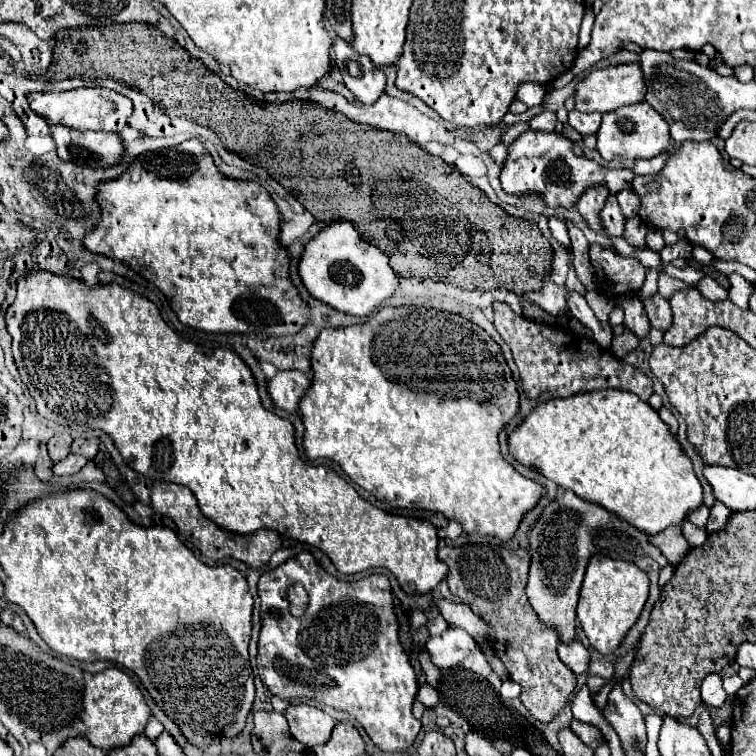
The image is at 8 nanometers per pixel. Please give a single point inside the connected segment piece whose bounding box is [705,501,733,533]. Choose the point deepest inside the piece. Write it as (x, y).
(717, 522)

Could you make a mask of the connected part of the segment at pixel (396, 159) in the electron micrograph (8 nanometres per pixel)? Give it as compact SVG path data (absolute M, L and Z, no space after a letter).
M123 23L113 27L61 29L55 35L53 61L49 65L47 79L59 81L71 77L119 81L143 91L159 109L163 109L163 113L185 117L197 125L213 129L225 149L267 169L269 175L281 183L317 221L323 221L325 225L351 221L363 239L373 241L389 255L389 265L393 269L399 269L403 253L423 253L423 245L439 249L443 241L459 241L459 221L467 221L467 225L475 225L475 229L467 229L467 241L459 241L459 245L447 253L447 257L451 257L447 265L435 265L437 281L449 281L465 291L509 289L521 295L539 291L543 277L549 273L553 251L539 227L533 221L513 217L503 207L495 205L479 187L471 185L457 167L429 155L403 135L347 121L347 117L341 117L331 109L321 109L321 105L299 99L271 103L233 89L215 71L205 67L201 59L191 57L183 47L179 47L175 39L161 35L157 27L147 23Z

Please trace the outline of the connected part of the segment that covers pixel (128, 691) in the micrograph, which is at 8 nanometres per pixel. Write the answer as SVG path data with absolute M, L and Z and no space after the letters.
M117 667L105 669L97 675L87 677L85 681L85 697L83 697L83 715L81 721L87 725L85 737L91 745L109 751L115 747L125 747L137 735L141 735L149 723L151 707L147 705L143 693L133 683L133 679Z

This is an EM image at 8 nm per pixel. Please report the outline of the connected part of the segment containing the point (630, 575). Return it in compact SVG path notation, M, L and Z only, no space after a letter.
M593 555L587 565L577 603L577 619L581 621L591 647L601 655L611 655L621 645L629 629L637 623L647 597L649 579L635 563L615 561L605 555Z

